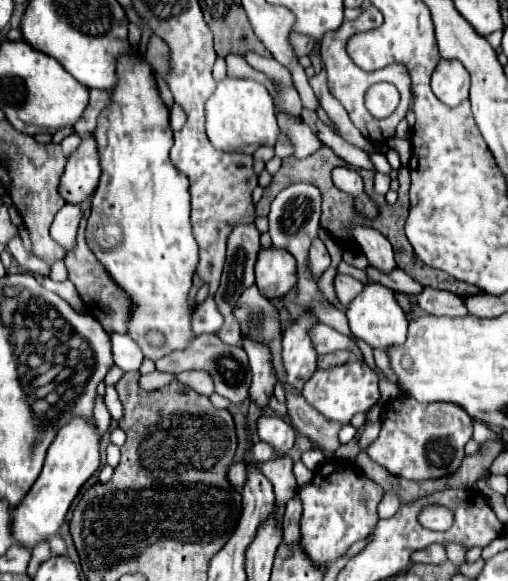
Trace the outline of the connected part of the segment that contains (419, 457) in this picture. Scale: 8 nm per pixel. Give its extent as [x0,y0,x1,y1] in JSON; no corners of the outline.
[360,396,472,482]

